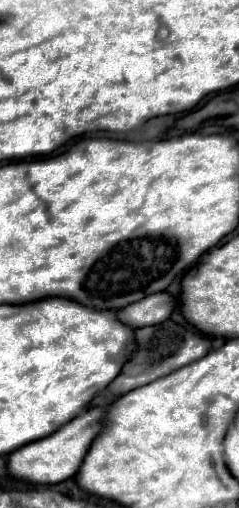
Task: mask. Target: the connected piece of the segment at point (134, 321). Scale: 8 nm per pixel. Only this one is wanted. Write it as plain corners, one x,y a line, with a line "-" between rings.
159,292
143,298
141,302
133,302
131,306
125,306
117,312
119,322
131,328
143,328
143,326
155,326
159,322
165,322
175,308
175,298

